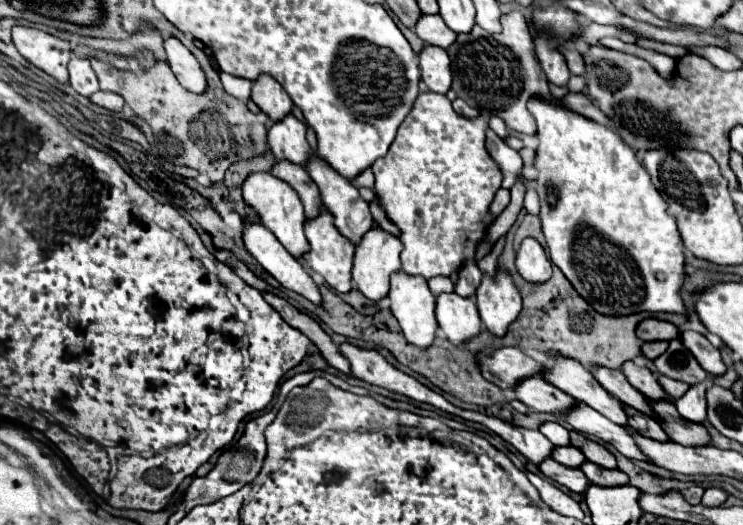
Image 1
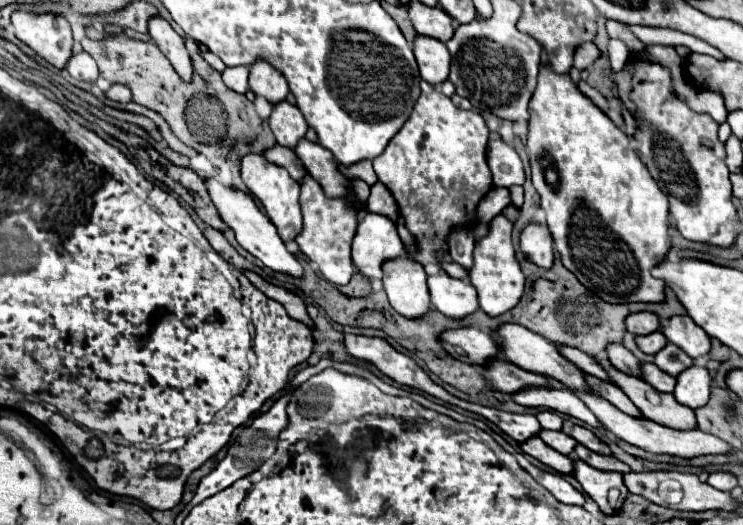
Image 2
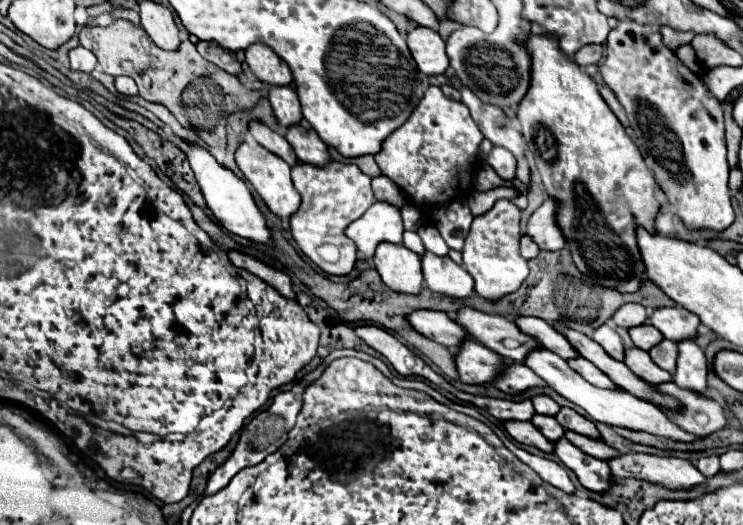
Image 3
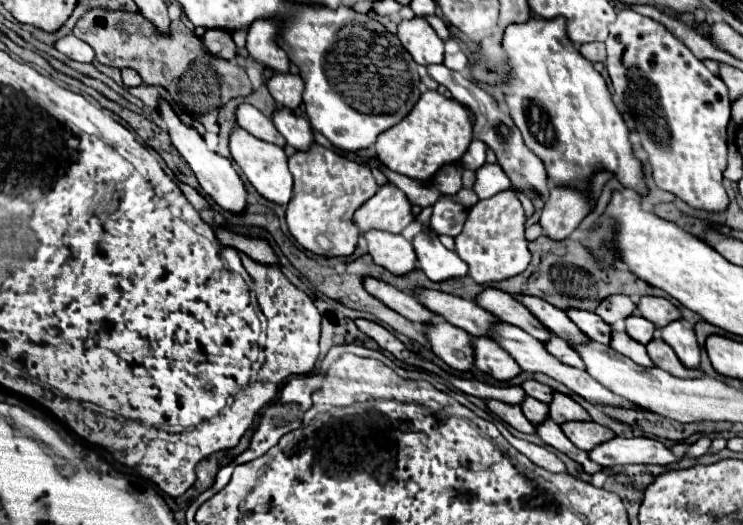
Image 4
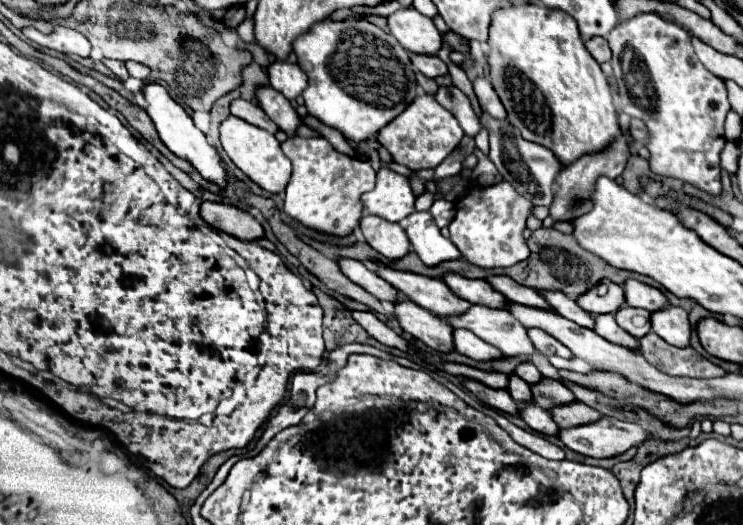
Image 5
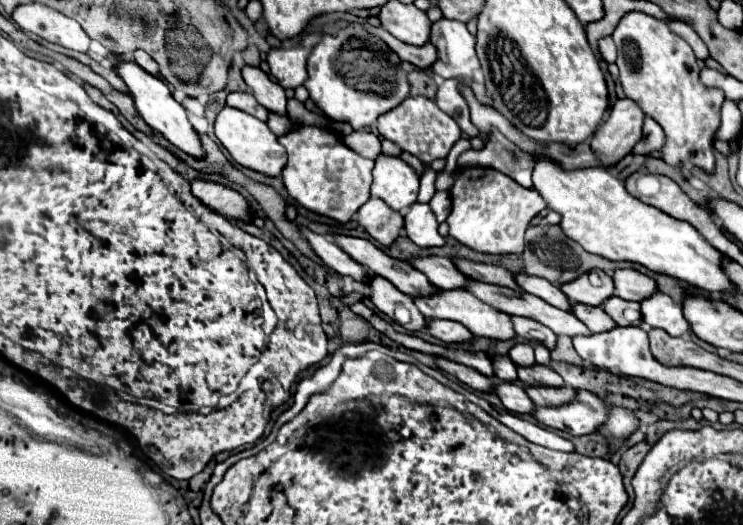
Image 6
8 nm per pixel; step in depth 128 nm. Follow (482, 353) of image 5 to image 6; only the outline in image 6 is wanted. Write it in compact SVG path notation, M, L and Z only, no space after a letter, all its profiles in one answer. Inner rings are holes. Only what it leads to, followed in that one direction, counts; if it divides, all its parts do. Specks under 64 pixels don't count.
M428 320L428 332L446 344L462 344L474 340L474 336L464 326L448 320Z

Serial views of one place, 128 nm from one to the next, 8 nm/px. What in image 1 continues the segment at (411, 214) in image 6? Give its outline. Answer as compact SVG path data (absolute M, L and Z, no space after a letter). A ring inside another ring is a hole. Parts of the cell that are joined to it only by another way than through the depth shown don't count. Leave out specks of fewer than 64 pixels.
M456 292L436 296L436 320L444 338L454 346L466 344L482 330L476 302L472 298L462 298Z

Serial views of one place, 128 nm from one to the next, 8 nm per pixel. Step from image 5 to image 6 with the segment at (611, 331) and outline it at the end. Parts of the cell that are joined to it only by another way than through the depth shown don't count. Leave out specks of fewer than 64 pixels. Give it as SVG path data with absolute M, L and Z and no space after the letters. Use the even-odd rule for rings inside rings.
M574 304L574 316L582 320L590 330L594 332L608 332L608 328L614 328L616 322L602 310L602 306L584 306L584 304Z

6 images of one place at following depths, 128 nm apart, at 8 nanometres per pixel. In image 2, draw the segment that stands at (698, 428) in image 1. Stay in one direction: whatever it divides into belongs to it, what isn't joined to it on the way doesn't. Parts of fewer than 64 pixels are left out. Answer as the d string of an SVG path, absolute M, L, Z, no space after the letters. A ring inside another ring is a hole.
M600 360L604 370L612 374L614 382L626 392L626 396L638 406L638 410L648 416L648 420L656 420L660 424L668 424L670 428L678 430L692 430L696 428L696 416L688 408L676 404L672 394L664 394L654 390L648 382L620 374L608 360Z

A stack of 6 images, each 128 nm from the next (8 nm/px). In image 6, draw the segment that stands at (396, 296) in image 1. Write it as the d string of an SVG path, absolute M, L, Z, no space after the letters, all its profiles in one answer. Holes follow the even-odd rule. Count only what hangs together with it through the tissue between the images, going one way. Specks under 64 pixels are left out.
M370 198L356 214L358 224L384 248L390 248L402 232L400 212L392 212L382 200Z

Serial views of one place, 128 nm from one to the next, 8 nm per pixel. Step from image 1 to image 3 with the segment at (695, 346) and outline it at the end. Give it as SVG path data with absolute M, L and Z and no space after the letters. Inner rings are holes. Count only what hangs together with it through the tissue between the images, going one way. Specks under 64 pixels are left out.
M682 306L676 308L656 308L648 320L654 328L658 328L664 338L672 340L672 342L680 342L680 340L694 340L698 336L696 328L700 324L700 320L684 310Z

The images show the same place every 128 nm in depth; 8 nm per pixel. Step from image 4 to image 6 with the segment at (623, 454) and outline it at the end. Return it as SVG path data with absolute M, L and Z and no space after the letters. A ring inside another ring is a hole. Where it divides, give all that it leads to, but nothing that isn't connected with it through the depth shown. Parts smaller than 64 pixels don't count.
M578 390L572 404L560 408L536 406L536 420L570 436L588 436L598 432L600 424L608 420L608 406L590 392Z

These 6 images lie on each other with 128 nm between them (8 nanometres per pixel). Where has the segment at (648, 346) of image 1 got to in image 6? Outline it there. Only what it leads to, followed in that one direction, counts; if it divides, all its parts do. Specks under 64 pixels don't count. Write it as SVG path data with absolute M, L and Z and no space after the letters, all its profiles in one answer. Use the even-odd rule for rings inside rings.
M612 296L604 302L604 312L618 324L618 326L640 326L640 304L626 302L618 296Z

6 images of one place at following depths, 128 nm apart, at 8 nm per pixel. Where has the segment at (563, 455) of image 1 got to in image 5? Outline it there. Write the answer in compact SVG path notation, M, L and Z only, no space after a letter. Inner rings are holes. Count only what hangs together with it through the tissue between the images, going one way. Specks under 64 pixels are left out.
M510 376L510 384L508 384L508 392L510 392L510 396L518 402L518 404L528 404L528 402L532 402L532 392L530 392L530 386L524 382L524 380L520 380L518 376Z

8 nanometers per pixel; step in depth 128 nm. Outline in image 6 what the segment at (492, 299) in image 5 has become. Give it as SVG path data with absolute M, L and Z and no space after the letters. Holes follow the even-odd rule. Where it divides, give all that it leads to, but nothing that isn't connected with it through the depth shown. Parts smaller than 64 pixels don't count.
M430 256L430 258L416 258L412 262L412 266L416 266L416 270L420 270L422 274L428 276L428 280L432 280L434 286L438 288L450 288L450 290L464 290L468 288L468 276L464 276L452 260L448 258L440 258L440 256Z

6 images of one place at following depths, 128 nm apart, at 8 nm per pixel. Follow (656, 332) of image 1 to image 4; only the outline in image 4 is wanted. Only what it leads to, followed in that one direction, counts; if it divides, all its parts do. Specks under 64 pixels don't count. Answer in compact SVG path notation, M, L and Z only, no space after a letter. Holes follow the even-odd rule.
M616 294L616 296L610 296L608 300L602 300L600 308L596 308L596 314L602 316L608 324L614 324L616 320L622 320L622 318L628 318L630 314L634 314L634 310L636 310L634 298Z

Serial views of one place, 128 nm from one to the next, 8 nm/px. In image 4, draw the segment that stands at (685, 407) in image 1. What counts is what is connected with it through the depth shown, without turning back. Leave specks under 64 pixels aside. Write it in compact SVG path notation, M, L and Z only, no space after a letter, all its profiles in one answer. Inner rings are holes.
M676 320L666 328L660 328L660 336L672 346L686 368L700 368L700 346L696 342L694 330L686 320Z

